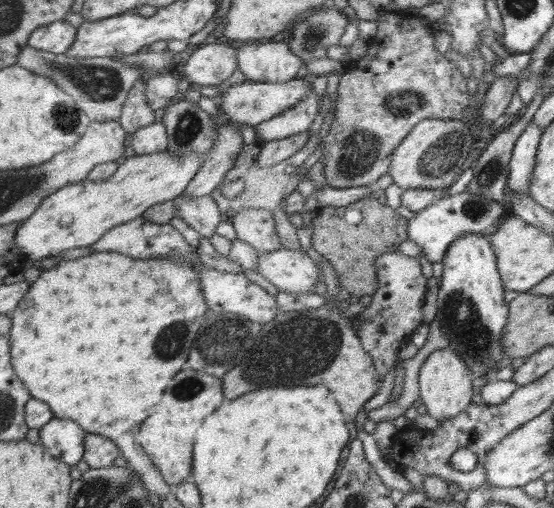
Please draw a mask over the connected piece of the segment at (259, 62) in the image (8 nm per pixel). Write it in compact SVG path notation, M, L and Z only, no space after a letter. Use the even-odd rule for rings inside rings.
M251 41L237 49L237 69L251 81L291 81L304 65L285 41Z

